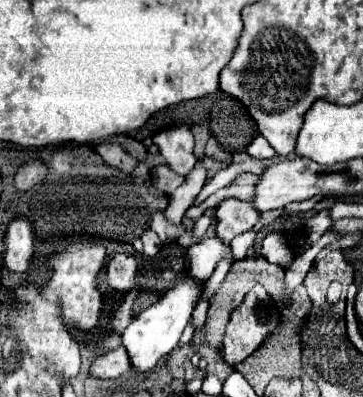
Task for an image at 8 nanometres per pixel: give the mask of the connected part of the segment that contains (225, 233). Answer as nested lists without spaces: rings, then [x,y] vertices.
[[[227,199],[213,211],[213,215],[219,221],[217,237],[227,245],[231,243],[233,237],[253,229],[253,225],[261,219],[261,213],[251,203],[245,203],[239,199]]]

